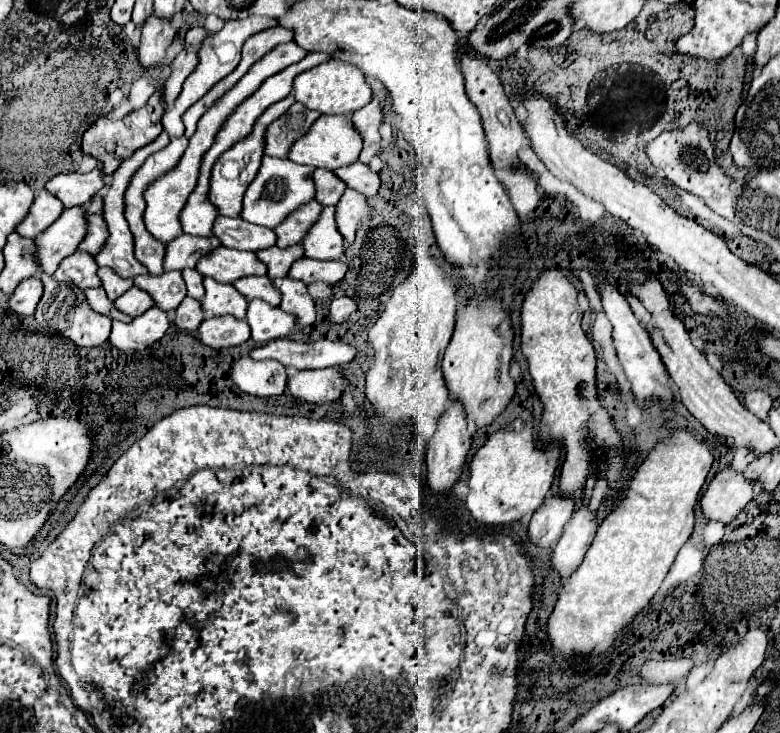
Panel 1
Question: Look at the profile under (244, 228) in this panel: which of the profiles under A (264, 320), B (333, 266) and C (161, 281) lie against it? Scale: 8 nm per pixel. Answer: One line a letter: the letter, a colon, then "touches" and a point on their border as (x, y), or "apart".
A: apart
B: apart
C: apart

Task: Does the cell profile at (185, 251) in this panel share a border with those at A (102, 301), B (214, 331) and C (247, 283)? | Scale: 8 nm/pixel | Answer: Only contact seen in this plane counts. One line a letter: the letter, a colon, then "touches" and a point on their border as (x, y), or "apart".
A: apart
B: apart
C: apart

